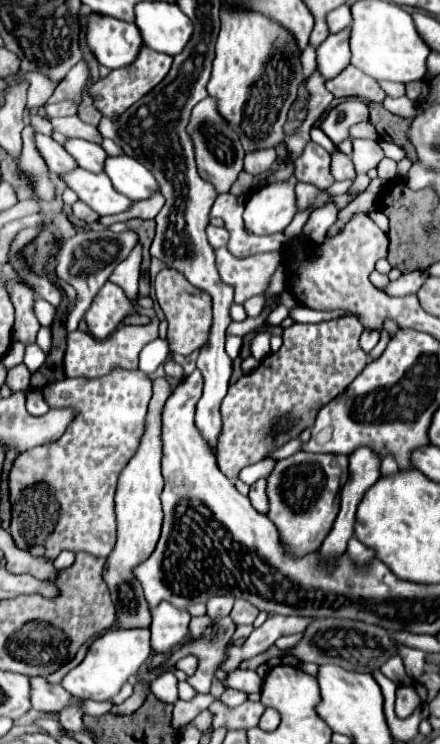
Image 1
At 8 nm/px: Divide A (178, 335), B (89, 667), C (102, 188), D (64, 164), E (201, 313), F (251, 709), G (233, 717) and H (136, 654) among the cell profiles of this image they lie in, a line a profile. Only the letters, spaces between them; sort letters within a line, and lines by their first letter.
A E
B H
C
D
F G

